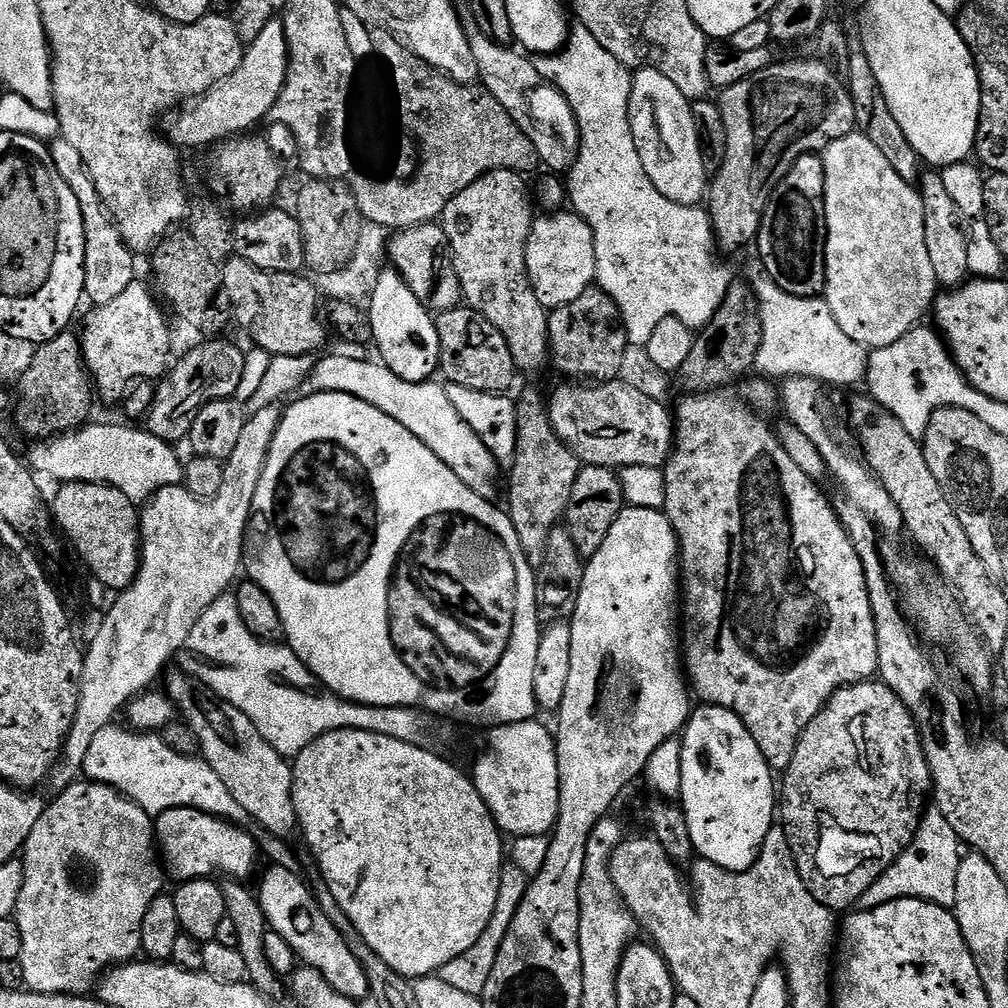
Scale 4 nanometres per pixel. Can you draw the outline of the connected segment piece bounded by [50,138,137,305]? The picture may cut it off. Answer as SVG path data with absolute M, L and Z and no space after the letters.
M63 138L51 141L50 151L54 166L58 166L58 174L62 174L62 182L74 190L74 198L78 198L78 206L82 210L82 226L86 234L86 282L84 295L93 305L114 302L126 286L130 286L136 279L137 257L126 246L122 234L116 229L112 215L105 208L98 190L88 173L88 167L82 162L82 154L70 142Z

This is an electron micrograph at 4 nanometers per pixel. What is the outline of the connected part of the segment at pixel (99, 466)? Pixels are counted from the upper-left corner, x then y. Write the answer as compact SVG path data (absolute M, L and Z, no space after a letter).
M89 422L83 428L75 429L67 434L61 434L47 442L35 445L30 459L30 467L33 473L41 477L49 476L55 482L79 482L81 484L108 484L111 488L122 490L126 498L140 506L151 501L157 492L180 484L184 478L185 465L180 464L180 456L173 445L167 444L162 438L154 438L143 427L124 424L95 424Z

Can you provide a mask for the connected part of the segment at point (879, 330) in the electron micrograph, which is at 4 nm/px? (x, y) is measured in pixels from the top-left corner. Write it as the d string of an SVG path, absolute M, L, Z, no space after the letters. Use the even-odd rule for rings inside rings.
M853 134L846 138L838 138L838 142L834 142L831 146L825 148L822 155L824 157L824 169L826 170L826 194L824 195L824 201L826 202L826 226L828 227L828 237L826 238L827 284L824 287L823 299L828 301L838 326L842 326L842 330L846 330L846 334L850 338L854 338L854 342L858 342L869 350L885 348L894 342L898 342L898 338L902 338L909 330L917 327L923 321L920 319L927 312L929 315L933 311L936 303L938 285L936 283L936 275L934 274L934 266L930 263L930 250L926 250L924 198L913 185L908 184L901 178L898 170L894 170L894 166L890 166L890 162L886 162L885 156L882 155L882 150L878 150L878 146L874 146L874 142L870 142L870 138L866 135Z

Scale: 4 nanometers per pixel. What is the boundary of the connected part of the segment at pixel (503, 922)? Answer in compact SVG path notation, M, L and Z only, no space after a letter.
M511 860L504 864L499 878L498 901L495 903L494 914L491 915L486 930L483 931L482 937L478 938L478 942L466 950L465 954L458 955L454 961L448 962L440 968L438 973L440 980L453 986L454 990L461 990L464 994L483 997L487 980L489 980L490 973L494 970L494 964L497 962L498 951L501 949L502 942L505 941L506 934L509 933L518 907L525 900L529 883L530 877L524 874L519 866L516 866Z

